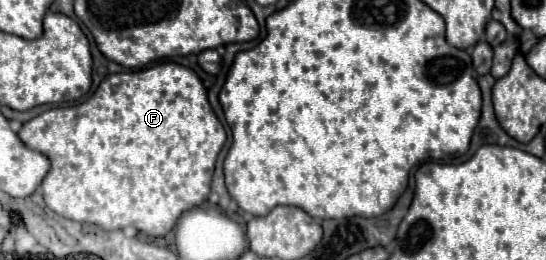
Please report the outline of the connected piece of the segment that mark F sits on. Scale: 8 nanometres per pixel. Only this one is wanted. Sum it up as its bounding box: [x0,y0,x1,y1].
[18,63,226,237]

